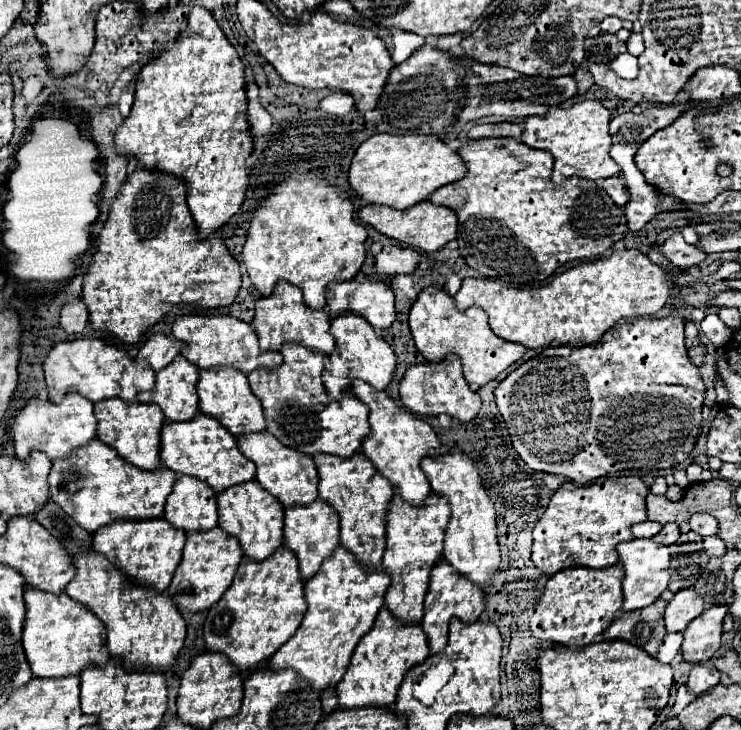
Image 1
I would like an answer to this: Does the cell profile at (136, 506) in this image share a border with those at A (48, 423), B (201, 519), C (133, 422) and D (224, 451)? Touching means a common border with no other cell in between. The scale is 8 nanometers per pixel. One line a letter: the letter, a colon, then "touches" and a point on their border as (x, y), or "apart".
A: touches (74, 448)
B: touches (168, 495)
C: touches (124, 457)
D: touches (170, 469)

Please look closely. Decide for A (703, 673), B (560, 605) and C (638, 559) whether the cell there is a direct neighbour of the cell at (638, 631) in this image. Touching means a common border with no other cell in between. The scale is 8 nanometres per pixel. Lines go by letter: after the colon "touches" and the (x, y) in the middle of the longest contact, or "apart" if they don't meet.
A: apart
B: touches (608, 626)
C: touches (641, 607)

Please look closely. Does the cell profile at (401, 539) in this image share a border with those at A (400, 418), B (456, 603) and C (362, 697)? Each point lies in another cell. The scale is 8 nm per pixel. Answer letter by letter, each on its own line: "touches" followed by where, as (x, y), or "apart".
A: touches (409, 501)
B: touches (428, 586)
C: touches (397, 617)

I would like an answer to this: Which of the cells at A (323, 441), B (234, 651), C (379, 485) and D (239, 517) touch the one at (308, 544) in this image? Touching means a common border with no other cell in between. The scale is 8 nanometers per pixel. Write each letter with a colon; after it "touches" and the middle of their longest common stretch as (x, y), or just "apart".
A: apart
B: touches (296, 559)
C: touches (337, 514)
D: touches (283, 525)

